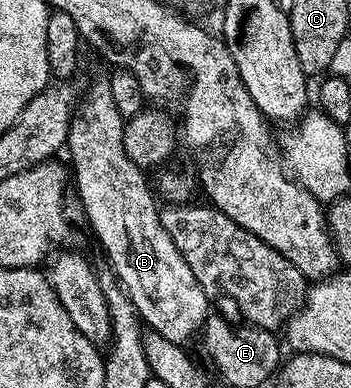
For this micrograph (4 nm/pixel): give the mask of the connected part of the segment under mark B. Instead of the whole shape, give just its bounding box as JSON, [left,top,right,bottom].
[67,79,210,343]

